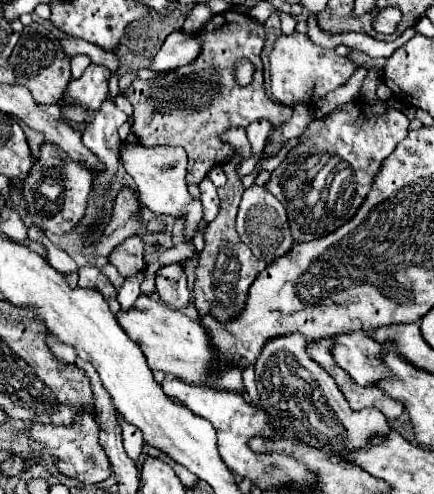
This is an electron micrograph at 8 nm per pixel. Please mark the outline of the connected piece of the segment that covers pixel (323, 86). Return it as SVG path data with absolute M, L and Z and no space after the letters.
M302 33L280 35L270 53L272 93L274 93L276 101L280 101L284 105L294 105L294 103L316 105L316 103L320 103L330 91L346 85L350 75L356 69L358 69L358 65L352 59L336 55L334 49L318 47L316 43L312 43L312 39L308 35L302 35Z

